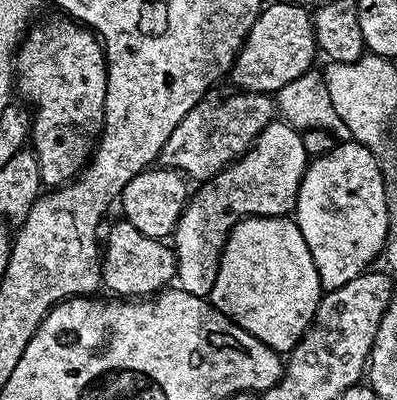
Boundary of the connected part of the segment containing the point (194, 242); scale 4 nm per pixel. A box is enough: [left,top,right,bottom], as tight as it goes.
[171,119,311,298]

